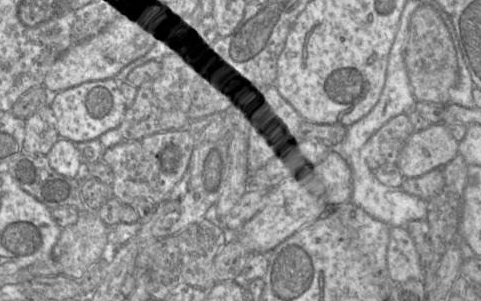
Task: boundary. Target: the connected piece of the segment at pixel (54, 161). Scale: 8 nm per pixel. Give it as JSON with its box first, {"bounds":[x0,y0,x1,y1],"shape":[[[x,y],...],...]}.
{"bounds":[46,138,88,180],"shape":[[[59,138],[46,155],[52,169],[69,178],[84,180],[88,178],[80,159],[76,144],[64,138]]]}

